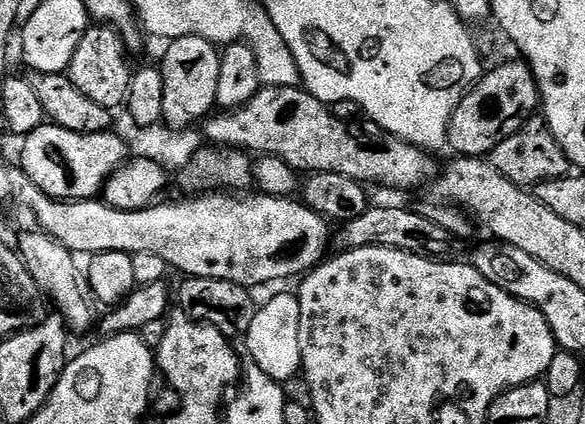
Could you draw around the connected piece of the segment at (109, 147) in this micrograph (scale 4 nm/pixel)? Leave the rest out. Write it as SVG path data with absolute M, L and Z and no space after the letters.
M45 123L37 127L29 136L22 138L23 154L17 158L18 164L32 183L45 195L55 201L89 201L98 198L103 192L103 184L117 171L124 161L128 160L127 145L117 135L118 132L94 133L93 135L77 135L73 131L65 131L65 127Z

